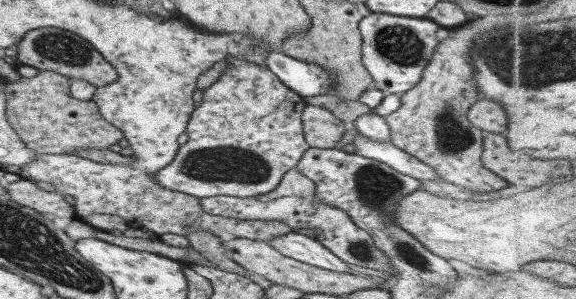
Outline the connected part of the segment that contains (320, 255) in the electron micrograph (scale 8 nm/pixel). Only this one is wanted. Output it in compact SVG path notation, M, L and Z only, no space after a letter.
M297 231L271 238L269 244L277 252L311 266L337 272L351 271L348 263L329 252L321 242Z

